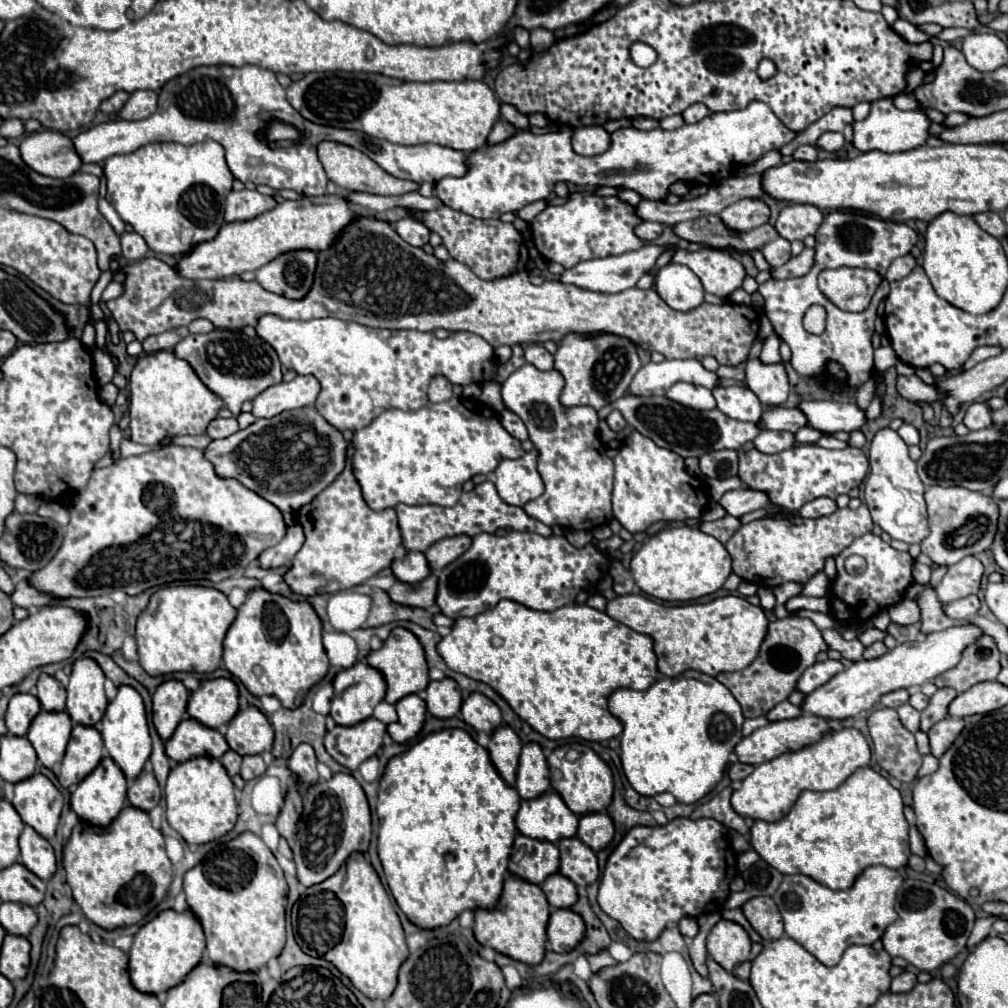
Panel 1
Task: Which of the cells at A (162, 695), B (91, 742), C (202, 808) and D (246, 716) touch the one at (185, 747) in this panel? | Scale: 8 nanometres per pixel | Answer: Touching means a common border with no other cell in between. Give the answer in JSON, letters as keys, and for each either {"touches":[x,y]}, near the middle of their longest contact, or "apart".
{"A":{"touches":[175,729]},"B":"apart","C":{"touches":[199,756]},"D":{"touches":[227,742]}}

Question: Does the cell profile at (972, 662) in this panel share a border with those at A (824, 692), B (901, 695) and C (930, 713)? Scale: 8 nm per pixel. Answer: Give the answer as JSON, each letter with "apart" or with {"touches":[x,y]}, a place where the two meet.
{"A":{"touches":[959,657]},"B":"apart","C":{"touches":[950,687]}}

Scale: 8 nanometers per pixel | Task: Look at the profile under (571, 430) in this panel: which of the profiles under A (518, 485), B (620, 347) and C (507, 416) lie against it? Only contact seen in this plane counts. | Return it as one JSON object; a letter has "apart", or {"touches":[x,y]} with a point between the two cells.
{"A":{"touches":[539,476]},"B":{"touches":[561,391]},"C":{"touches":[521,420]}}

